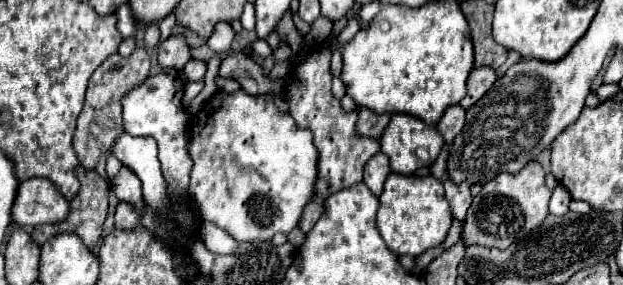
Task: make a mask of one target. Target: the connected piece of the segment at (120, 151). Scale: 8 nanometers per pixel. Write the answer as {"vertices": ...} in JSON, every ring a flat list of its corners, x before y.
{"vertices":[[123,134,117,140,113,154,139,176,143,182,143,198,149,200,149,204,165,204,167,182,161,174,161,164,157,158,157,140,149,136,135,138]]}

